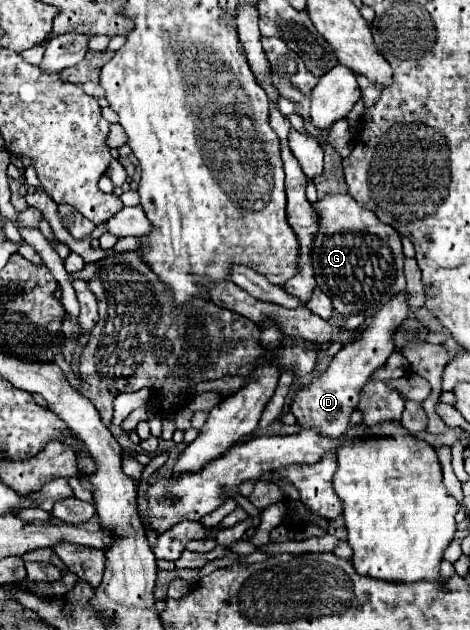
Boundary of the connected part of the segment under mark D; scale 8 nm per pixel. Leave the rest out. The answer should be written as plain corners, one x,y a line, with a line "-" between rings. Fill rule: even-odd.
405,292
397,294
373,316
371,326
361,332
361,338
357,342
343,346
331,358
331,364
325,374
321,374
319,378
299,388
299,392
293,396
293,402
291,402
291,412
297,418
297,424
301,424
303,428
313,428
317,434
329,436
329,438
339,438
345,434
351,412
357,408
361,386
365,386
369,376
377,368
381,368
391,356
393,352
391,334
401,324
401,320
407,316
407,312
409,312
407,294

